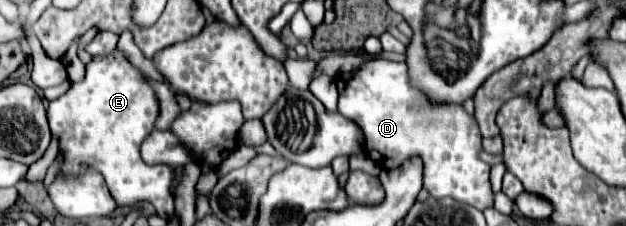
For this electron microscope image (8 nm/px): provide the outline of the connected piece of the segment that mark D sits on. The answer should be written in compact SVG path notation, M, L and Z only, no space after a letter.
M375 59L363 63L359 69L353 71L351 79L343 83L339 89L339 113L355 121L363 135L365 135L365 151L367 155L381 165L383 169L395 169L405 159L419 155L425 165L423 187L437 199L453 197L477 209L487 209L493 205L493 191L489 187L489 165L479 159L481 147L481 133L477 121L463 111L461 105L433 105L423 97L421 91L413 89L407 79L407 65L395 63L387 59Z

